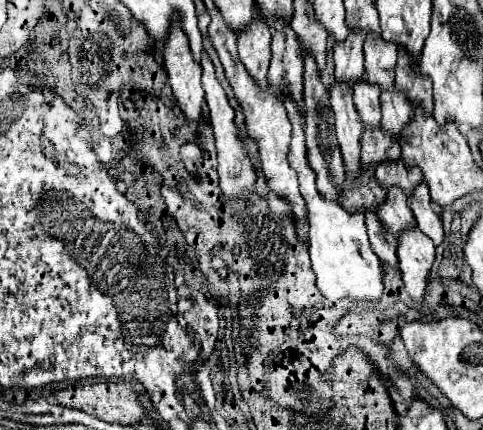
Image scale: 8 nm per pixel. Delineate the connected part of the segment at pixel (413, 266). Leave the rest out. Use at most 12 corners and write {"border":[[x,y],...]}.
{"border":[[417,227],[399,237],[405,289],[421,305],[435,245]]}

